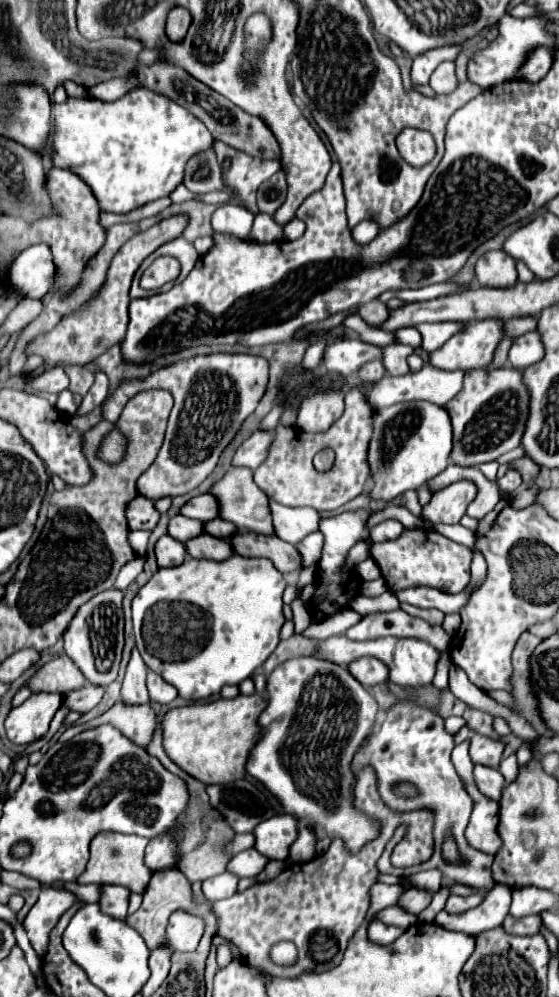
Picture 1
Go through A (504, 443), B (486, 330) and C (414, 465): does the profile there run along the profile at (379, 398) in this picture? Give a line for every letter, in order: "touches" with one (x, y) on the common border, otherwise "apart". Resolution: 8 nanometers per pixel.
A: touches (457, 392)
B: touches (446, 369)
C: touches (412, 399)

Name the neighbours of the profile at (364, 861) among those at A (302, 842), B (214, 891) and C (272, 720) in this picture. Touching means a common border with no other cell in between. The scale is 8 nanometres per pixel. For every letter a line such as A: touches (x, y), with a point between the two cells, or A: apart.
A: touches (306, 861)
B: touches (225, 898)
C: touches (364, 812)

